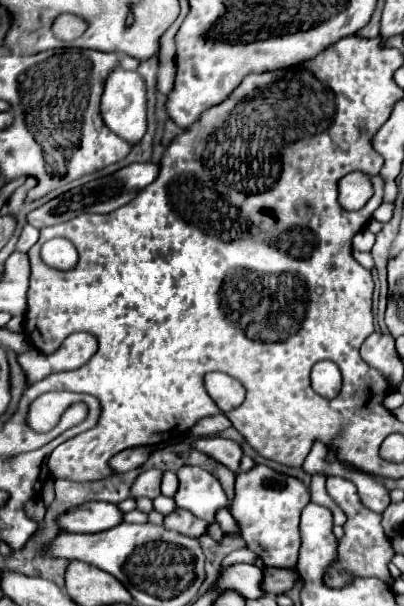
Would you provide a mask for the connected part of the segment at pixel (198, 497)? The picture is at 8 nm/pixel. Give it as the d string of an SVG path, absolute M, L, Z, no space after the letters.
M186 465L178 469L180 487L174 495L174 501L178 507L188 509L196 517L202 517L206 521L214 521L214 513L220 507L226 507L226 493L216 477L206 473L204 469Z

